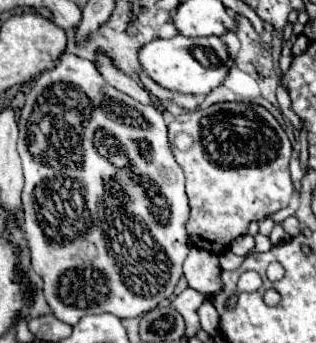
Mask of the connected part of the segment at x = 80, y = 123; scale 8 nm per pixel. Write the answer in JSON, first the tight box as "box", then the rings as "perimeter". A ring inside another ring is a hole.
{"box":[18,53,190,325],"perimeter":[[[64,53],[60,55],[60,61],[54,69],[44,71],[32,83],[30,93],[26,95],[26,103],[20,111],[18,129],[20,129],[18,153],[24,167],[24,189],[22,189],[24,231],[32,253],[32,271],[38,273],[44,281],[42,291],[54,317],[68,325],[76,325],[84,315],[92,315],[92,313],[112,313],[120,319],[126,319],[126,317],[138,317],[142,313],[148,313],[154,307],[158,307],[162,301],[166,301],[172,295],[182,275],[182,263],[188,255],[190,241],[186,233],[186,221],[188,221],[190,207],[188,207],[188,197],[184,193],[184,173],[168,149],[168,135],[166,135],[168,127],[164,115],[160,115],[154,107],[142,105],[132,97],[128,97],[126,93],[120,93],[118,89],[110,87],[92,61],[72,53]]]}

